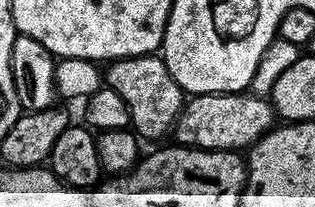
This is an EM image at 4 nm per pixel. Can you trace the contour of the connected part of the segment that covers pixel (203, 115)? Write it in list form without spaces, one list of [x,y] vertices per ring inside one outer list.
[[[251,93],[193,95],[185,102],[176,119],[175,142],[181,147],[199,147],[202,151],[235,151],[251,148],[274,126],[274,112],[267,98]]]

